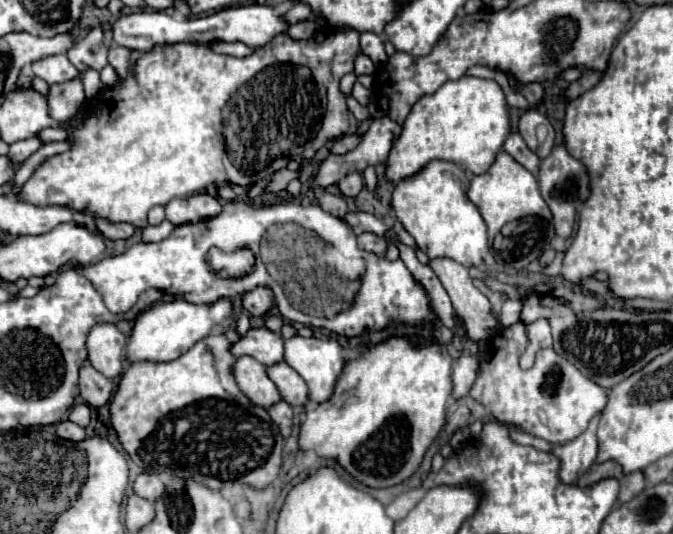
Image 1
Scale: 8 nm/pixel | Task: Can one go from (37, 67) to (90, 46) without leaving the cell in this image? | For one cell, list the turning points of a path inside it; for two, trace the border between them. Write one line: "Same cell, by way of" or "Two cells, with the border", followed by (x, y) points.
Two cells, with the border (65, 53), (65, 55), (68, 57), (68, 60), (82, 73), (82, 75)

